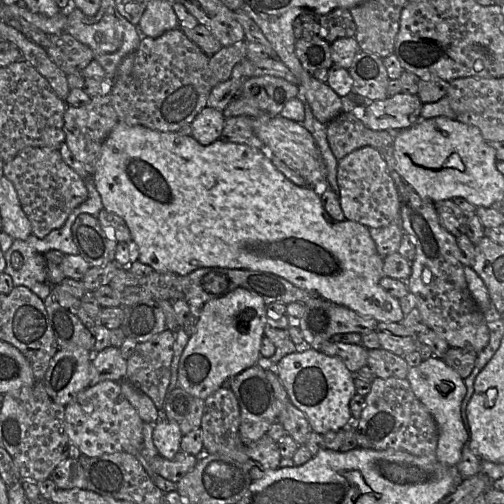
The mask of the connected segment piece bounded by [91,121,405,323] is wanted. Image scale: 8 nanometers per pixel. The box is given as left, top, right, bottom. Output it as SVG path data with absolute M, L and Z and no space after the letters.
M118 121L103 143L96 163L92 181L99 193L103 208L120 216L127 224L132 247L137 251L137 259L150 265L159 272L174 272L186 275L201 267L222 267L229 269L249 269L276 274L299 288L318 294L325 300L343 305L364 317L371 317L380 322L401 323L405 318L399 300L390 295L381 285L383 258L379 255L376 244L370 235L370 228L352 220L334 221L325 212L319 190L311 187L300 187L288 180L269 160L269 154L244 144L224 142L221 139L203 146L192 136L181 136L176 132L161 132L141 125L128 125Z

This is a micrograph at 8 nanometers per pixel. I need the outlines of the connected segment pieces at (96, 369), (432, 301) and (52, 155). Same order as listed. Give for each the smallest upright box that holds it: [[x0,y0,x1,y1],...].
[[90,346,126,386],[397,181,490,352],[3,147,88,239]]

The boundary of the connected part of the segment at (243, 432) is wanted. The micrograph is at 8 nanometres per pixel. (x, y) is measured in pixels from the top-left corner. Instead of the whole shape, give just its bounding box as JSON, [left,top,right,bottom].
[228,365,277,444]

